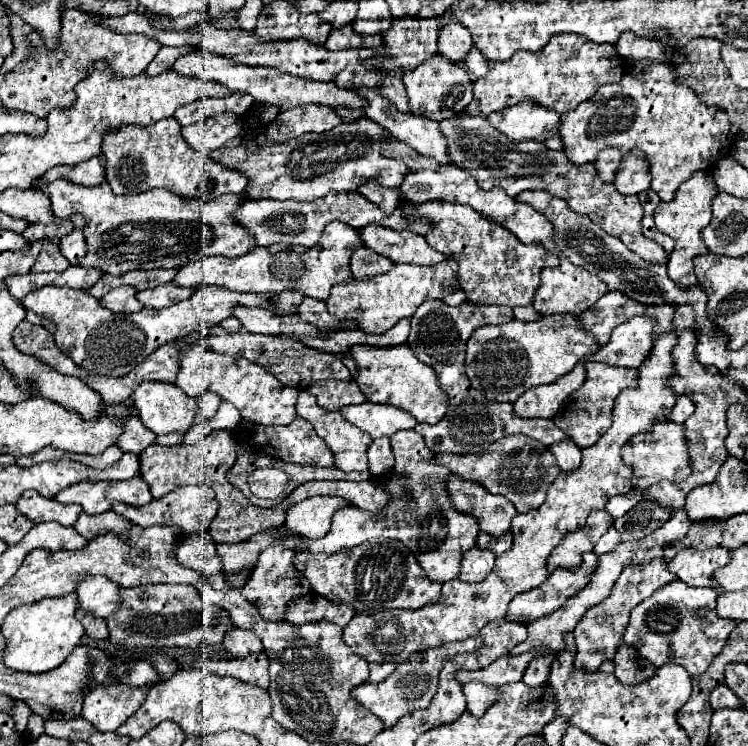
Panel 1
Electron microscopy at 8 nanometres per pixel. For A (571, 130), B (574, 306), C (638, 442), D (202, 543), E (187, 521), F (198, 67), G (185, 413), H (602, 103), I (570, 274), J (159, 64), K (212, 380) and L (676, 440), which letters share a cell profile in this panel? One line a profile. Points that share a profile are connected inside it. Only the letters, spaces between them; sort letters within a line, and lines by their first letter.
A H
B I
C L
D
E
F
G
J
K

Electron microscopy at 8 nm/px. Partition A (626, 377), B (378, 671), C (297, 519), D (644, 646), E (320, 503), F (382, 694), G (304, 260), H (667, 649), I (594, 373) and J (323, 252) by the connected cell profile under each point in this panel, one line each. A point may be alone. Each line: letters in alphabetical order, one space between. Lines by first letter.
A I
B
C E
D H
F
G J

